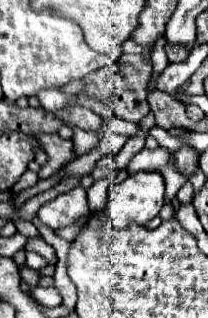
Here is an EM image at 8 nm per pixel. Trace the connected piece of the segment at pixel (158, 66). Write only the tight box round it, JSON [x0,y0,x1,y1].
[148,37,168,92]

